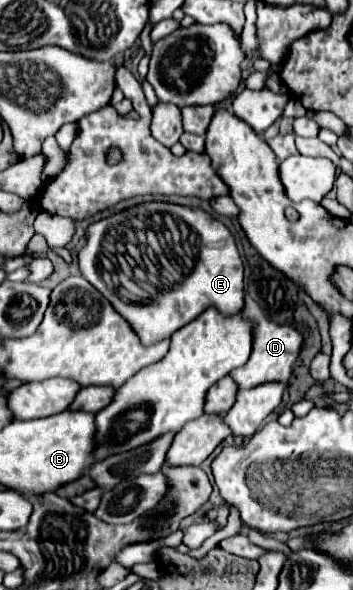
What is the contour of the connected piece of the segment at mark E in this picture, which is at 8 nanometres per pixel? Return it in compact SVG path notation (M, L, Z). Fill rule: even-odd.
M147 203L149 215L151 213L169 213L175 219L183 221L199 239L199 255L195 261L195 267L191 269L191 273L183 279L183 283L175 285L171 291L165 291L161 295L157 295L155 299L151 299L149 303L123 303L121 297L109 287L105 285L105 281L101 279L101 271L99 271L99 253L101 253L101 241L105 237L105 233L109 231L111 225L121 223L123 219L127 219L129 215L137 215L145 211L145 205L135 207L131 211L123 211L117 213L109 219L97 221L87 229L87 245L79 251L79 269L81 275L99 291L103 293L103 297L113 305L115 311L119 311L119 315L131 325L131 329L135 329L141 345L153 345L159 343L167 337L173 335L173 331L181 329L183 325L191 323L193 319L197 319L205 309L209 309L211 305L215 305L215 309L219 309L219 313L233 317L243 309L243 263L241 257L235 249L235 241L229 233L229 229L209 217L205 211L201 209L191 209L191 207L181 207L181 205L171 205L171 203Z

